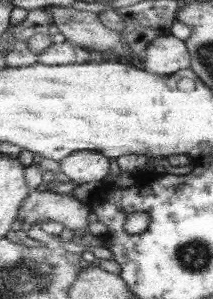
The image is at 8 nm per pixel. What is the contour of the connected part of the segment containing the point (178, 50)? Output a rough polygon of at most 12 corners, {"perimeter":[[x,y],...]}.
{"perimeter":[[169,33],[141,56],[144,68],[170,76],[192,66],[186,41]]}

